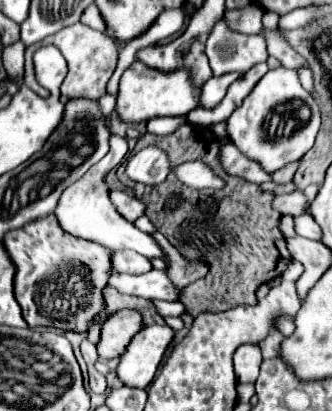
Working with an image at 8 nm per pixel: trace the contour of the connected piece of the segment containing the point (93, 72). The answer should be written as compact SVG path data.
M72 24L52 36L48 36L46 40L38 42L38 44L32 44L30 48L26 48L26 74L24 74L24 82L28 88L32 88L38 96L48 96L50 92L46 88L42 88L36 78L34 78L34 70L32 70L32 54L40 48L40 46L46 46L46 44L54 44L66 58L68 62L68 76L64 78L62 86L60 86L60 94L66 96L66 98L72 98L72 96L86 96L86 98L94 98L98 100L102 94L104 94L104 84L108 82L110 74L114 72L116 68L116 60L118 60L118 50L116 50L116 44L104 36L102 32L96 32L84 24Z

